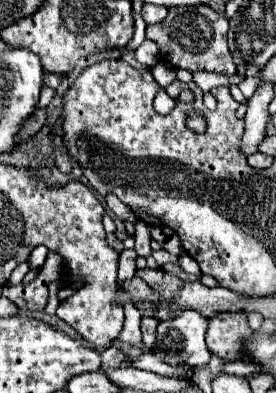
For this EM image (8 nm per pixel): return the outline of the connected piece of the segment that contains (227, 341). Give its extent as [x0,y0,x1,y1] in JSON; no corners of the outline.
[206,312,252,360]

